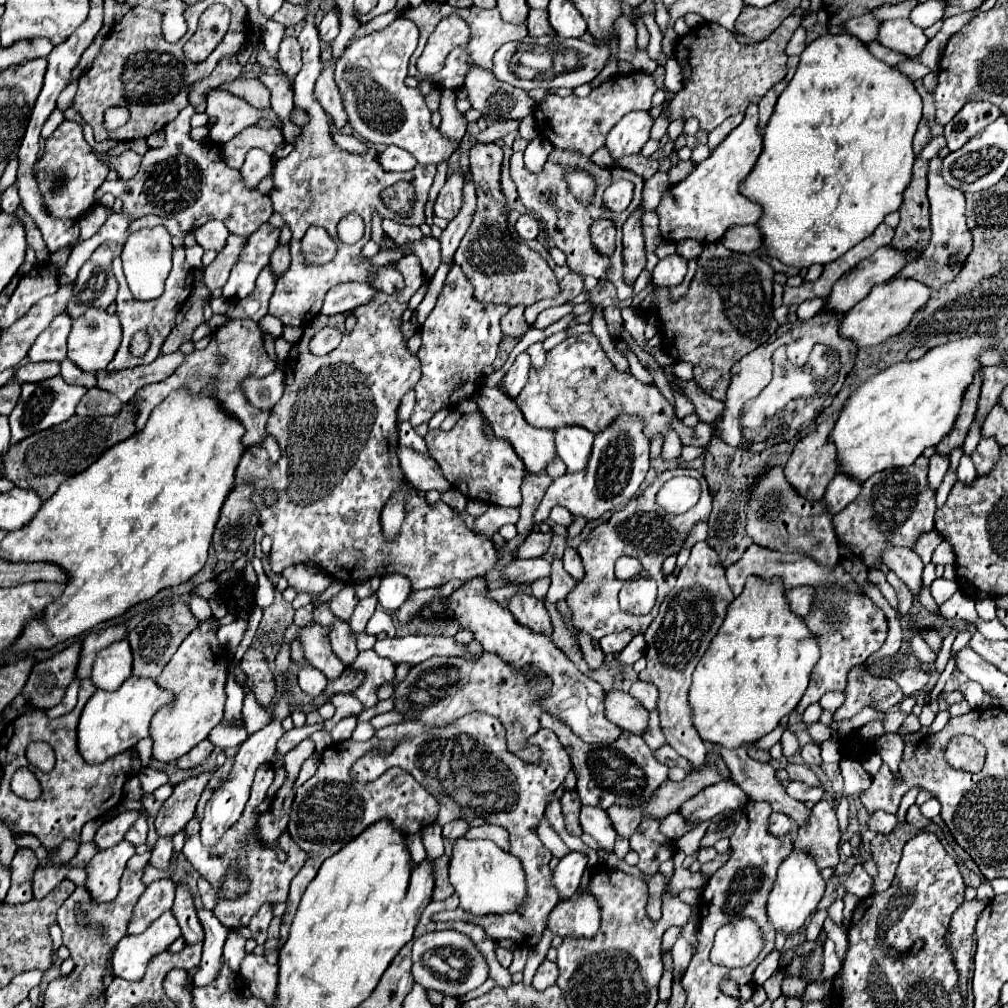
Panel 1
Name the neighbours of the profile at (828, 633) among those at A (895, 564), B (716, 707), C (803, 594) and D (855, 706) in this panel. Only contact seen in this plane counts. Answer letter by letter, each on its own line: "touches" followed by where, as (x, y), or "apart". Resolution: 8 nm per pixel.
A: apart
B: touches (815, 663)
C: touches (810, 604)
D: touches (848, 674)

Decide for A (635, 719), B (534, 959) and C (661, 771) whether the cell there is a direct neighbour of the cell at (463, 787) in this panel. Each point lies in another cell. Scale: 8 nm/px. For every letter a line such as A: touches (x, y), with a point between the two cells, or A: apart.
A: apart
B: touches (540, 939)
C: touches (561, 744)

